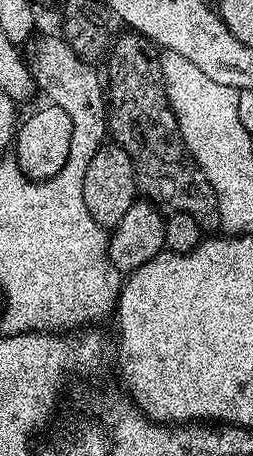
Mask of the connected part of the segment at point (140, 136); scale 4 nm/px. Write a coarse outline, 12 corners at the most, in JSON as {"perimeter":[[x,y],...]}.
{"perimeter":[[154,42],[108,49],[108,133],[153,204],[220,226]]}

